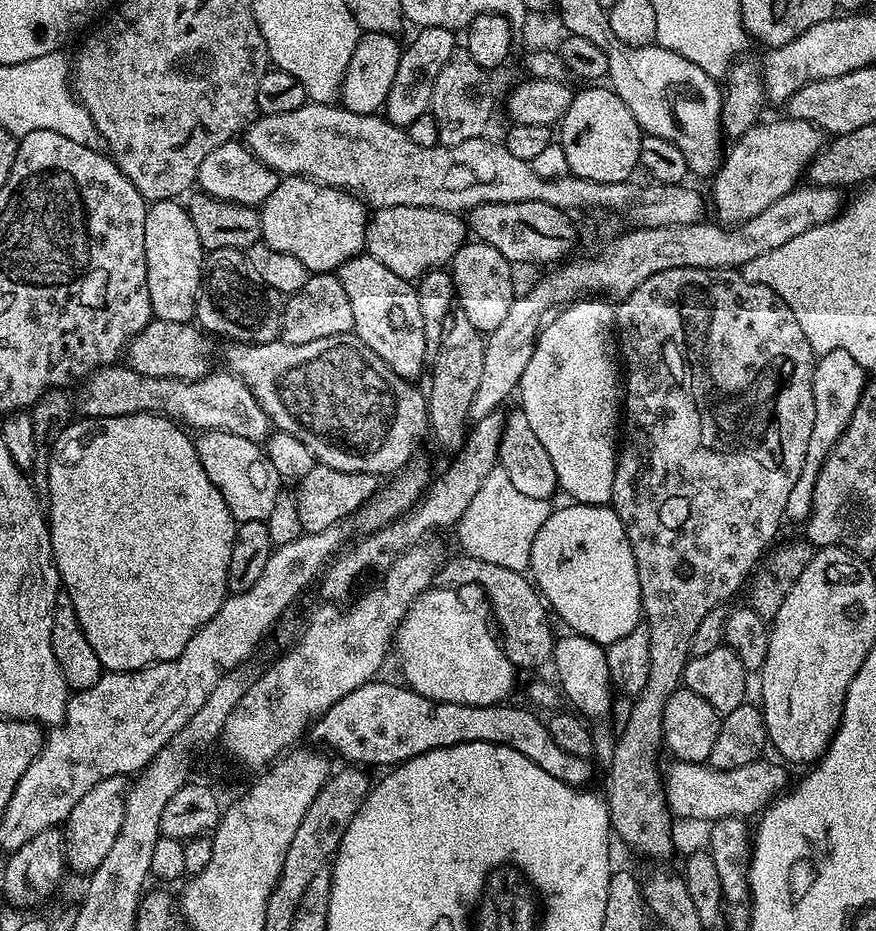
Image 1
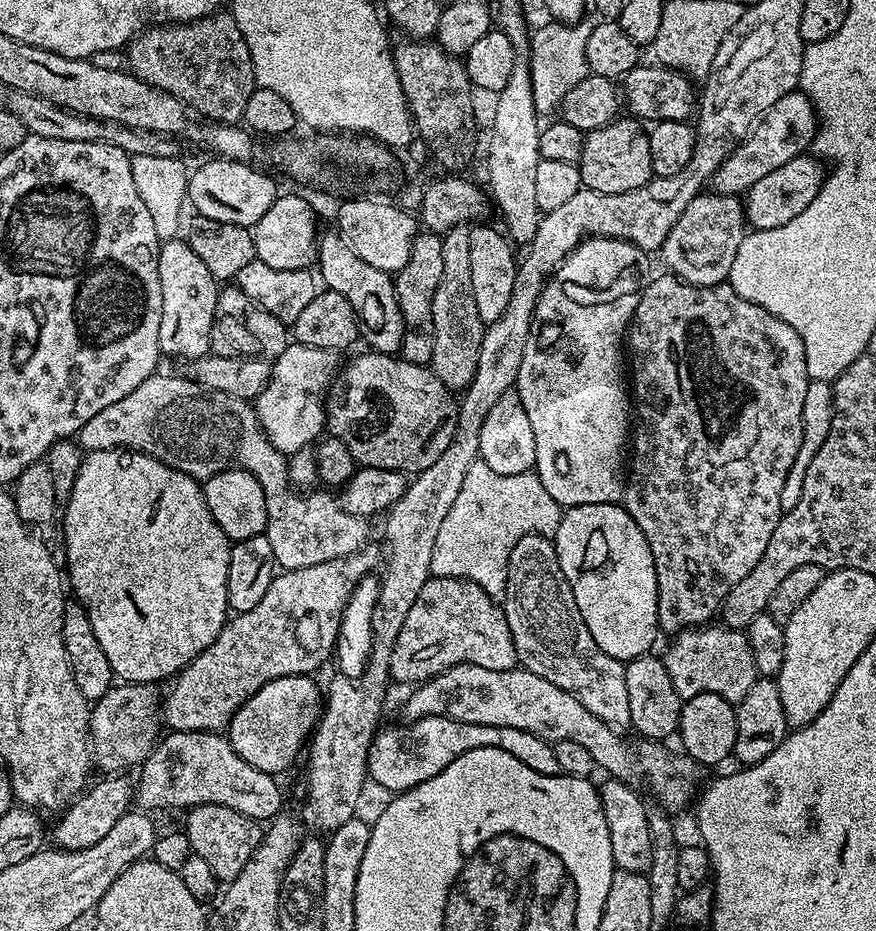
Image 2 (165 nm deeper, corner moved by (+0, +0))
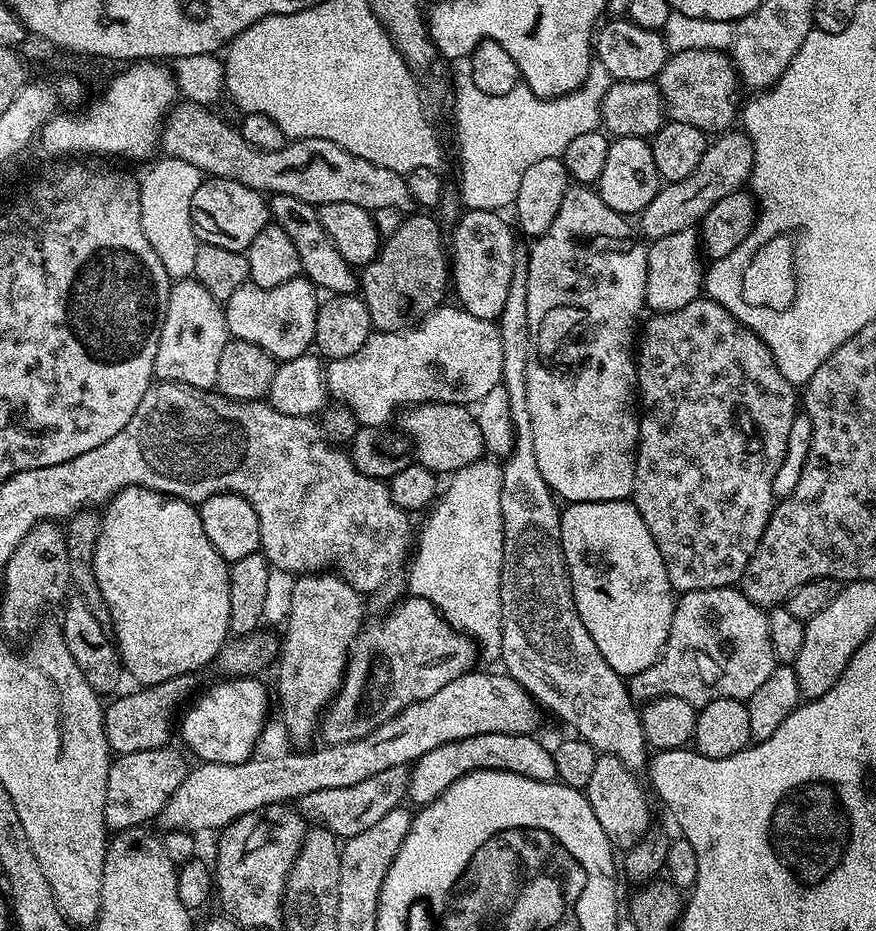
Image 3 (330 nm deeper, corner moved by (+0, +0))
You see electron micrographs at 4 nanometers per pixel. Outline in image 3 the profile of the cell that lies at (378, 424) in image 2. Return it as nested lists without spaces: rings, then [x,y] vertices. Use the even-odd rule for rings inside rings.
[[[417,404],[401,411],[399,431],[407,436],[413,449],[415,463],[426,466],[437,474],[451,474],[462,470],[462,466],[470,466],[470,462],[481,459],[485,455],[482,442],[482,430],[478,430],[475,415],[462,404]]]

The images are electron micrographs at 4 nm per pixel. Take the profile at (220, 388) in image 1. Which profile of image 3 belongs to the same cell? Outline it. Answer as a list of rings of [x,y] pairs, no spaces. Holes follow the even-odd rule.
[[[441,306],[435,308],[423,320],[413,324],[411,328],[405,328],[402,332],[373,331],[372,335],[366,338],[366,342],[362,342],[362,347],[359,350],[354,350],[354,354],[350,354],[346,358],[328,360],[324,369],[324,381],[328,383],[329,397],[333,401],[348,405],[348,409],[352,411],[356,421],[365,428],[379,428],[387,425],[386,422],[391,418],[392,411],[394,411],[394,416],[397,410],[407,410],[417,404],[462,404],[465,406],[479,404],[482,398],[486,398],[486,394],[490,394],[490,390],[494,390],[494,386],[502,383],[502,342],[500,341],[500,330],[493,321],[474,318],[474,314],[470,314],[465,308],[459,306],[451,307]]]

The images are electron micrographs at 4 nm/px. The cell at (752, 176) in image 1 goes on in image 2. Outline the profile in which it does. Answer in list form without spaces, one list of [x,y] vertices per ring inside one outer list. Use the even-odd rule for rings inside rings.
[[[715,190],[698,195],[686,210],[682,210],[682,218],[674,222],[674,230],[666,234],[662,249],[664,264],[668,267],[665,269],[688,284],[725,283],[734,266],[734,254],[738,254],[738,246],[742,246],[745,235],[746,221],[740,196],[722,196]]]

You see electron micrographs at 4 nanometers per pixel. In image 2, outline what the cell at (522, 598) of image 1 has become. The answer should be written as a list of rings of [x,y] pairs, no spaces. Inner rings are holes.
[[[432,576],[419,591],[418,598],[415,599],[414,606],[410,608],[402,630],[398,633],[397,641],[394,642],[389,674],[395,682],[419,686],[456,664],[473,664],[486,670],[515,668],[518,661],[514,650],[514,638],[510,634],[510,626],[504,617],[503,607],[492,600],[490,594],[482,590],[482,586],[469,580]]]

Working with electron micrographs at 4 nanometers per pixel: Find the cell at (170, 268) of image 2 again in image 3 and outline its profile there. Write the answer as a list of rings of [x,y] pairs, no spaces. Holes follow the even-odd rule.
[[[195,278],[175,281],[168,289],[166,322],[162,326],[162,338],[158,342],[155,379],[211,389],[218,378],[218,358],[222,358],[222,350],[228,345],[229,339],[223,303],[216,300],[214,294],[210,294],[210,290],[206,290],[206,286],[202,286]]]

